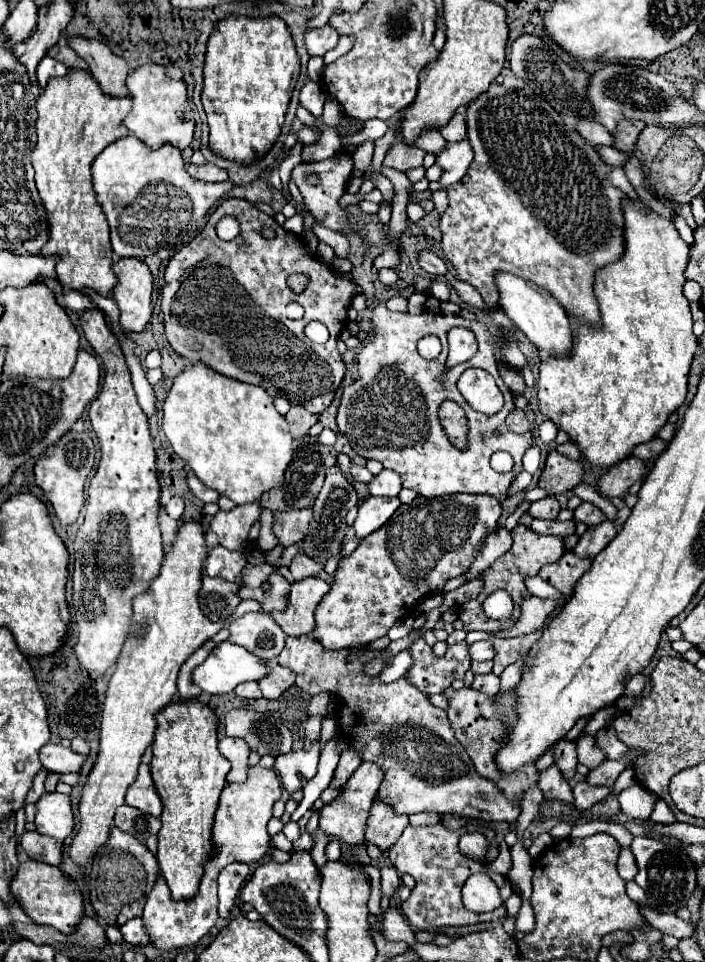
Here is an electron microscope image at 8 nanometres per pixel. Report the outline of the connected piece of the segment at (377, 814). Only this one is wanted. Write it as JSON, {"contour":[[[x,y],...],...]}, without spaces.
{"contour":[[[375,802],[371,806],[367,826],[365,826],[365,842],[377,846],[379,850],[389,850],[403,830],[409,826],[407,816],[393,814],[391,806],[383,802]]]}

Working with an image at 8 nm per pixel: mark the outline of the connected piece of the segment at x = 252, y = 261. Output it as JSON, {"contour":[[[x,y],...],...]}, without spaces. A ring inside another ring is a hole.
{"contour":[[[229,198],[229,200],[225,200],[225,202],[211,214],[211,218],[209,218],[207,226],[201,230],[201,234],[197,234],[185,248],[181,248],[181,250],[171,258],[171,262],[169,262],[167,270],[165,270],[165,286],[163,286],[163,292],[161,292],[161,312],[163,312],[165,334],[167,334],[167,340],[169,340],[169,344],[173,346],[173,350],[175,350],[179,356],[187,358],[191,364],[203,362],[205,366],[209,366],[211,370],[215,370],[215,372],[219,372],[219,374],[223,374],[223,376],[227,376],[227,378],[233,378],[233,380],[239,380],[239,382],[247,382],[247,384],[261,386],[261,388],[265,388],[265,392],[267,392],[271,398],[283,396],[283,398],[287,398],[287,400],[293,402],[293,404],[299,404],[299,402],[303,400],[303,394],[305,394],[305,410],[309,410],[311,414],[321,414],[321,412],[333,402],[335,392],[337,392],[337,388],[341,386],[341,382],[343,382],[343,378],[345,378],[345,362],[343,362],[343,354],[337,350],[337,338],[339,338],[341,330],[345,328],[347,310],[349,310],[349,306],[351,306],[351,298],[355,296],[355,286],[357,286],[357,284],[355,284],[353,280],[339,276],[331,266],[323,264],[319,258],[315,258],[315,256],[311,258],[311,256],[307,254],[307,250],[305,250],[305,242],[303,242],[299,236],[295,236],[295,234],[291,234],[291,232],[285,232],[271,216],[267,216],[265,212],[261,212],[255,204],[251,204],[251,202],[247,202],[247,200]],[[223,216],[233,216],[235,220],[239,220],[241,232],[239,232],[231,242],[225,242],[225,240],[221,240],[221,238],[215,234],[215,226],[217,226],[217,222],[219,222]],[[263,228],[271,228],[271,230],[275,232],[275,236],[273,236],[273,238],[265,238],[263,232],[261,232]],[[299,272],[309,274],[309,278],[311,278],[309,288],[307,288],[303,294],[291,292],[291,290],[287,288],[287,284],[285,284],[285,280],[287,280],[289,274],[299,274]],[[289,302],[299,302],[299,304],[305,308],[305,316],[303,316],[301,320],[289,320],[289,318],[285,316],[285,306],[287,306]],[[311,320],[323,322],[323,324],[327,326],[327,330],[329,330],[331,336],[329,336],[329,340],[327,340],[325,344],[315,344],[315,342],[311,342],[309,338],[305,338],[303,328],[305,328],[305,324],[309,324]]]}

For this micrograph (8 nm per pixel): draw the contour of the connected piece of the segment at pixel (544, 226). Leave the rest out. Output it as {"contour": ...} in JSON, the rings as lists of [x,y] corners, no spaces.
{"contour":[[[493,82],[489,86],[489,90],[485,94],[481,94],[477,100],[473,100],[467,108],[467,138],[469,138],[469,144],[475,150],[475,158],[473,158],[467,174],[461,178],[461,182],[447,188],[449,208],[441,216],[441,234],[443,234],[441,250],[443,250],[443,256],[447,258],[447,262],[451,262],[451,266],[455,268],[457,278],[473,284],[481,292],[487,306],[499,306],[499,290],[495,290],[495,274],[511,272],[511,274],[515,274],[523,280],[537,282],[543,290],[547,290],[551,296],[555,296],[555,300],[575,320],[589,322],[589,326],[599,326],[599,304],[597,304],[597,298],[593,294],[595,272],[601,270],[603,266],[611,264],[611,262],[617,262],[623,256],[623,250],[625,250],[625,242],[623,242],[623,198],[627,198],[627,194],[607,180],[611,166],[601,160],[595,146],[585,142],[581,138],[581,134],[571,124],[567,124],[563,120],[563,116],[547,100],[537,96],[531,88],[507,90],[505,86],[499,86],[499,84]]]}

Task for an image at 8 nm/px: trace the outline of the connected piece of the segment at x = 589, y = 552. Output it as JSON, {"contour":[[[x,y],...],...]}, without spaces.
{"contour":[[[605,520],[597,526],[589,526],[587,532],[581,536],[579,544],[573,548],[573,552],[579,554],[579,558],[595,558],[615,538],[615,534],[617,530],[611,520]]]}

